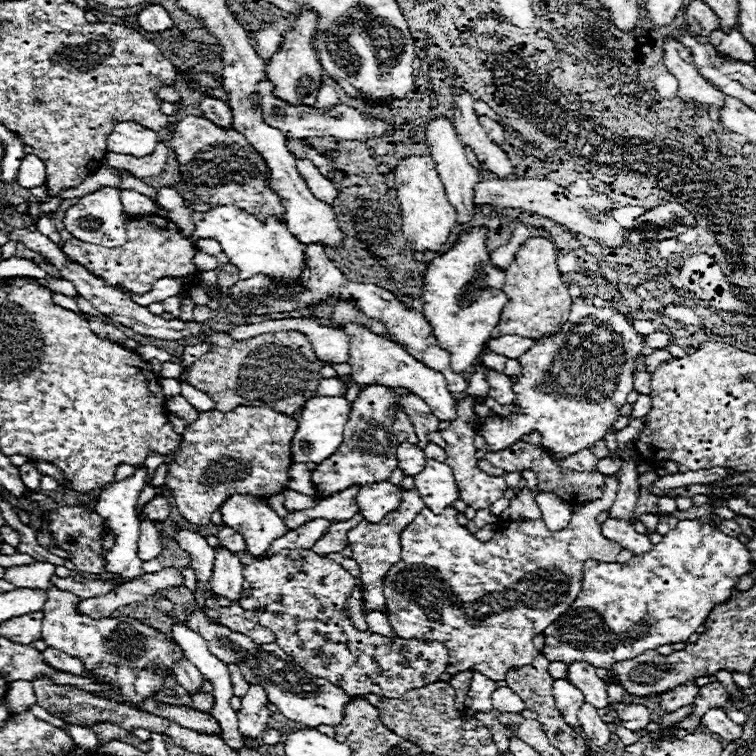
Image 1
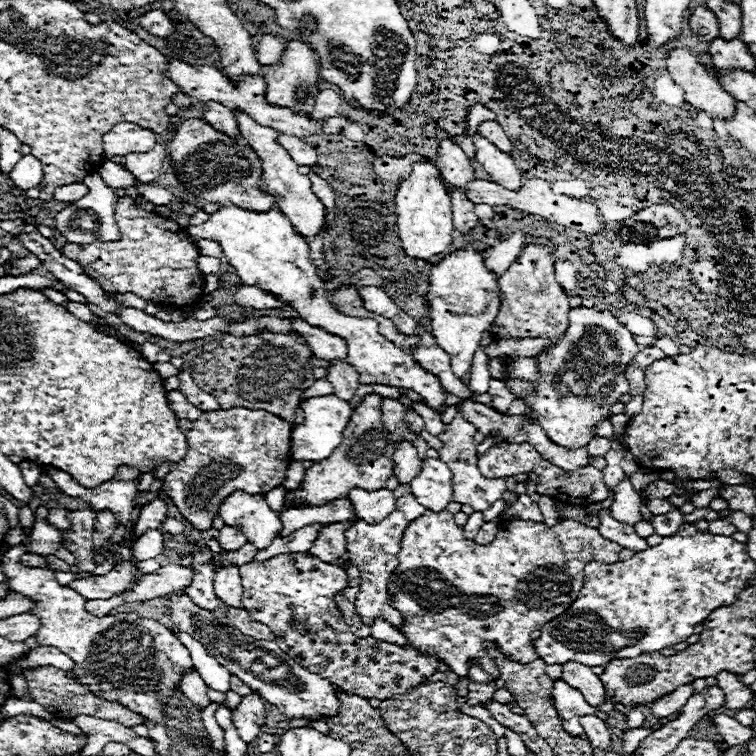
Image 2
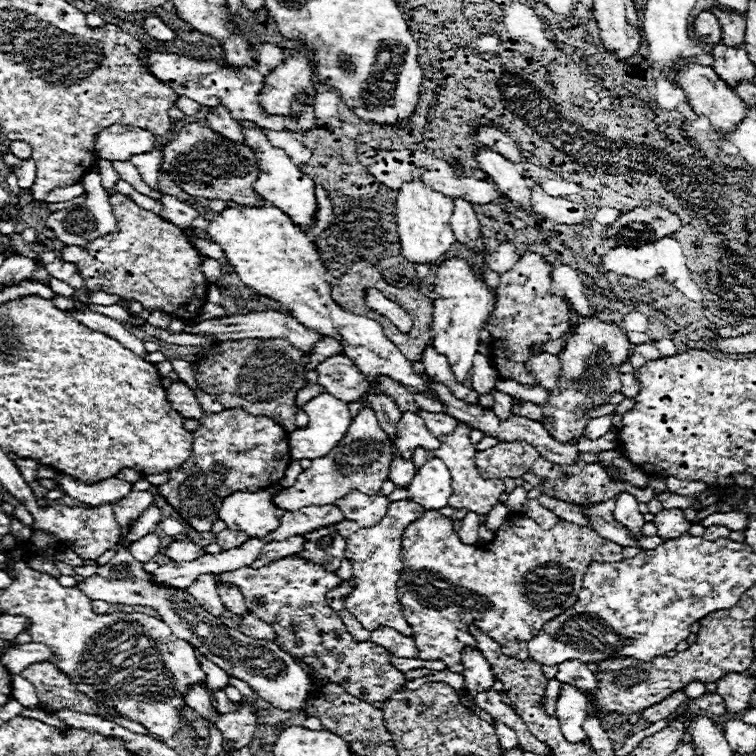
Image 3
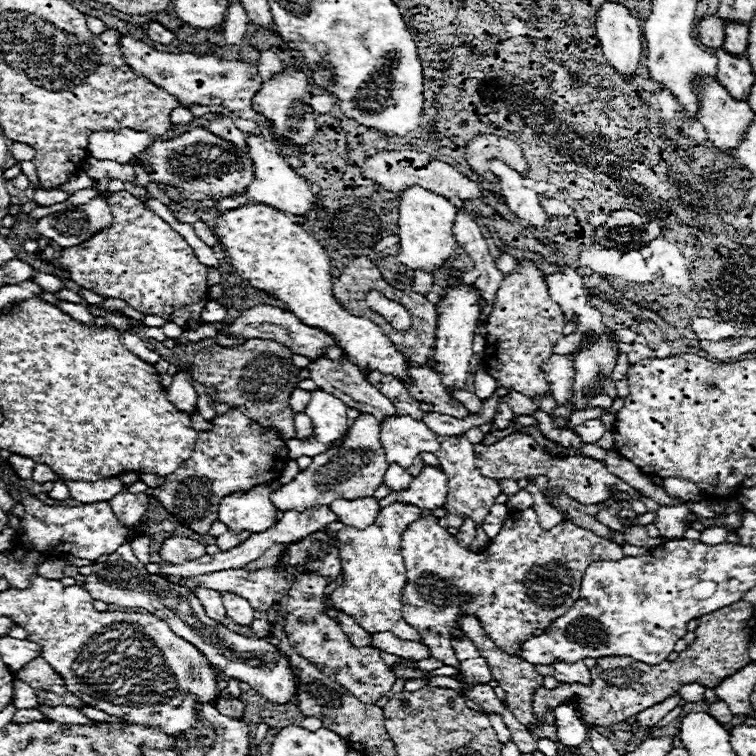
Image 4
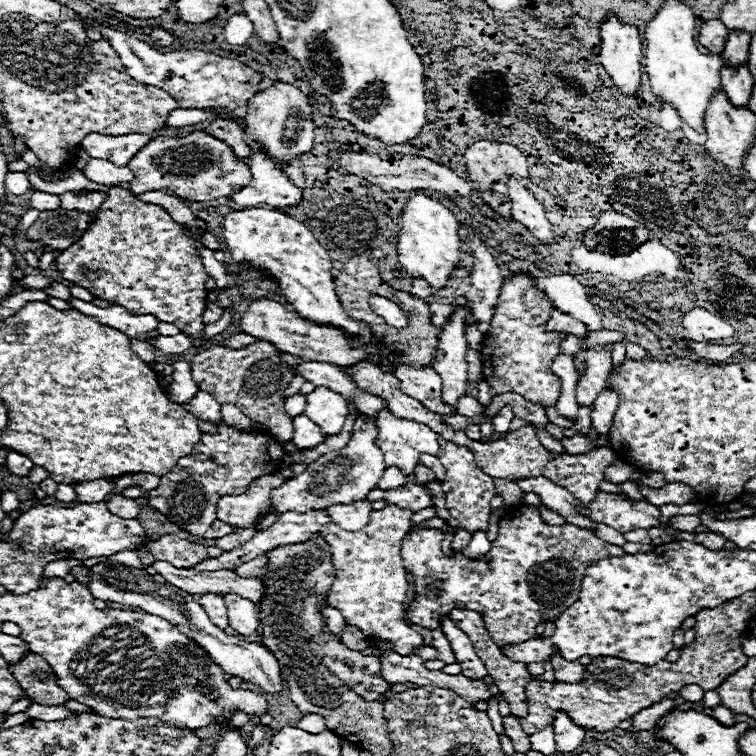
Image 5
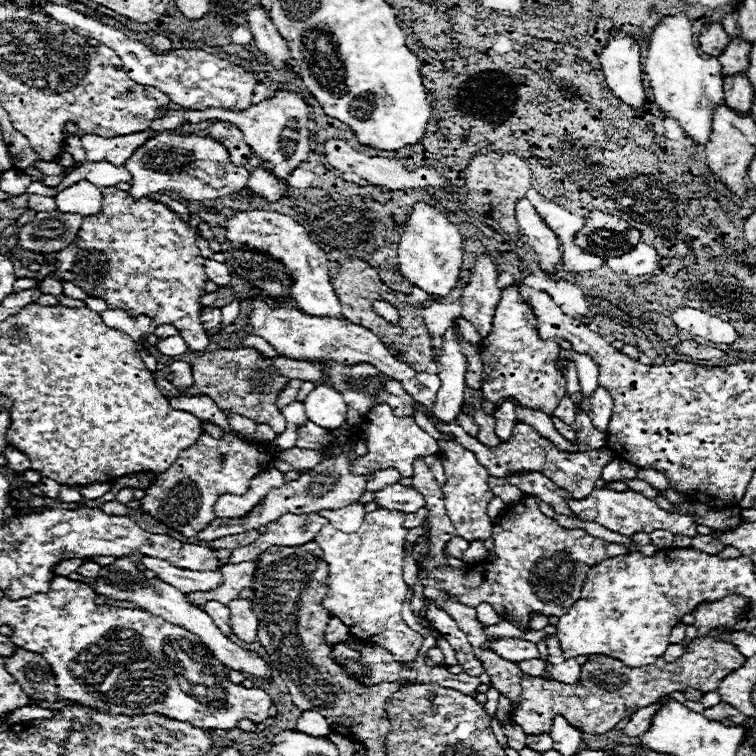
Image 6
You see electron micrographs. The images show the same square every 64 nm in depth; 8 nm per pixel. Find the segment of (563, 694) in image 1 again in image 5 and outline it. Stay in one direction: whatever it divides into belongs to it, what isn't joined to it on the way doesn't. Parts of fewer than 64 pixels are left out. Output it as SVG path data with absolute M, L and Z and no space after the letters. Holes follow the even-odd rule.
M566 712L554 714L552 728L554 728L554 740L558 752L574 752L584 742L586 730L580 728Z

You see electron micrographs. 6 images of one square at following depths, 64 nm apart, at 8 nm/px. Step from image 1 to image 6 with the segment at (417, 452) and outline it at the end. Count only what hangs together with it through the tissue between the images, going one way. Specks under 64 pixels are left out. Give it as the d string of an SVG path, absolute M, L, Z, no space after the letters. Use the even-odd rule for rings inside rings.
M396 468L380 470L380 472L376 474L376 478L368 482L368 488L366 488L366 490L370 490L370 492L378 492L380 488L386 488L388 484L398 484L400 478L402 478L402 476L400 476L400 472L396 472Z

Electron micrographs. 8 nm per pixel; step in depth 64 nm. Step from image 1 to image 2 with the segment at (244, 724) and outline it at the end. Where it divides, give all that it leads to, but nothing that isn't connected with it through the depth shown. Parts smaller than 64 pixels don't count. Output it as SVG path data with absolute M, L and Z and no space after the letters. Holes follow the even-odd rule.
M252 690L252 694L244 696L240 706L232 712L232 720L236 724L236 730L246 744L260 736L262 726L264 726L264 718L266 718L266 708L264 708L262 696L256 690Z

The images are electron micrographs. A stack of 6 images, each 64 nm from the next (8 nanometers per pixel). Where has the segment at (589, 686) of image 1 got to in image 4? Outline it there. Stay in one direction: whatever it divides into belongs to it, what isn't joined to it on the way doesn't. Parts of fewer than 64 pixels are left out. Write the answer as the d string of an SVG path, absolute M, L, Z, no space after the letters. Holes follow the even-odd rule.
M556 662L552 664L556 674L554 678L558 682L564 682L564 684L572 684L572 682L578 682L578 684L590 684L590 670L584 666L584 662Z

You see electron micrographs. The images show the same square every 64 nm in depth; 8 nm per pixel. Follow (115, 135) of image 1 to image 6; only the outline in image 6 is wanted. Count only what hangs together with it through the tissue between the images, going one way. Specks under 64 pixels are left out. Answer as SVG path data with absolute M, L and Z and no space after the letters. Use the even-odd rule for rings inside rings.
M136 132L136 134L124 134L124 136L112 136L104 138L98 134L84 134L82 144L86 150L88 162L110 162L114 166L124 166L128 156L140 148L150 138L148 132Z

